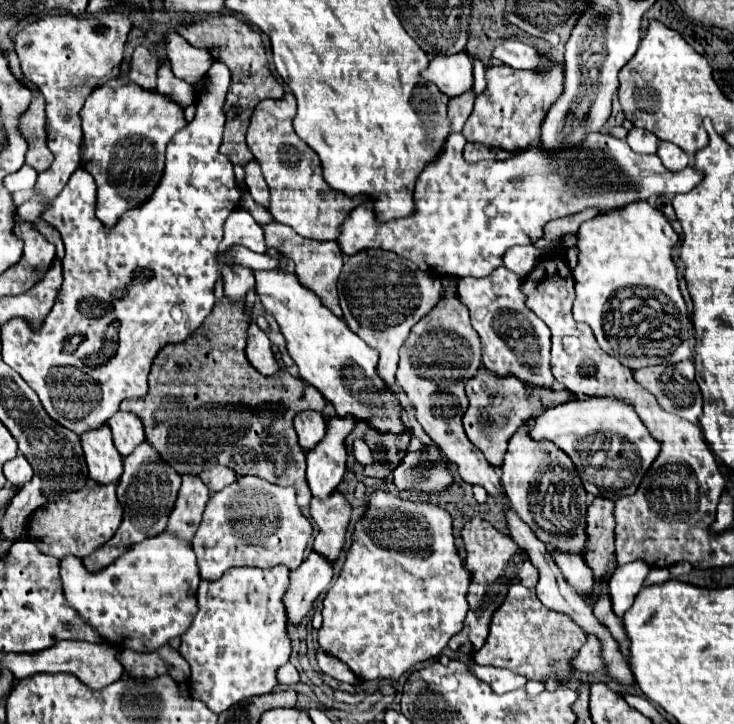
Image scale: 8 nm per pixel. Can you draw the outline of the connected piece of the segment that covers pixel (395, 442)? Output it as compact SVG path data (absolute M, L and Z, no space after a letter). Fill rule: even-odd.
M357 423L353 427L353 431L351 431L351 437L353 437L353 441L363 439L369 447L373 445L371 447L373 453L377 453L379 449L387 451L385 453L387 455L385 463L391 463L393 465L391 469L395 469L403 461L403 457L407 453L407 447L409 447L409 433L403 433L403 435L391 435L391 433L379 435L379 433L373 433L373 429L369 429L365 423Z

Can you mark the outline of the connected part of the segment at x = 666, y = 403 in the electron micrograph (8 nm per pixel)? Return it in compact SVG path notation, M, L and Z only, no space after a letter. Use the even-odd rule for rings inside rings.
M693 363L643 367L633 375L637 383L657 397L665 411L673 411L683 419L697 423L701 417L701 393L695 381Z

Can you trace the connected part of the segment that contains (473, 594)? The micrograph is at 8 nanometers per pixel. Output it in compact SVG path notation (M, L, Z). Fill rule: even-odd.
M473 517L471 521L465 523L461 537L465 541L465 549L467 549L467 559L465 559L465 567L471 573L471 585L469 585L469 613L465 619L465 627L461 633L457 633L451 641L449 641L449 649L451 651L461 651L465 655L473 655L477 653L487 635L489 635L489 623L493 613L501 607L509 585L513 583L523 583L525 587L535 587L537 585L537 569L533 569L529 557L525 557L525 553L521 553L519 545L511 541L509 535L499 533L491 523Z

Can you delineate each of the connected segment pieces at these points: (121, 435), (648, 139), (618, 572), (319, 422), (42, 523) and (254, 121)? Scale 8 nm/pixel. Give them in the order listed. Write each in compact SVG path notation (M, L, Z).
M117 411L107 425L111 427L113 433L113 443L117 447L117 451L127 457L137 445L141 445L141 441L145 439L145 431L143 431L143 423L137 415L133 413L125 413L125 411Z
M631 129L629 131L629 137L627 137L627 143L629 143L629 147L633 149L633 151L637 151L637 153L657 153L657 145L659 145L659 141L657 141L657 137L653 135L653 133L649 133L649 131L645 131L645 129Z
M633 561L627 565L617 565L611 581L609 581L609 597L613 605L613 613L621 619L623 613L633 605L643 581L649 573L649 567L641 561Z
M301 411L295 417L293 425L295 425L297 437L299 437L299 445L305 451L315 449L315 445L323 439L323 435L327 431L327 423L319 411Z
M97 485L97 487L83 487L79 491L67 493L57 501L43 505L29 517L27 525L27 539L41 549L45 555L53 557L87 557L101 545L105 545L123 521L123 507L119 505L116 495L116 485Z
M285 93L283 99L263 99L255 107L247 131L247 145L259 161L263 177L271 191L269 211L275 221L289 225L301 237L317 241L335 241L339 237L339 227L345 217L367 197L345 197L343 193L337 193L329 189L329 185L325 185L321 177L321 167L311 165L315 153L293 131L293 117L295 97L291 93Z

